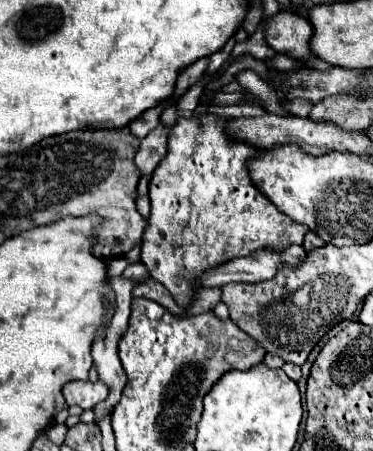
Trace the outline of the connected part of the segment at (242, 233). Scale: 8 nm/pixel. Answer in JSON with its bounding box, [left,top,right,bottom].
[141,112,309,306]

